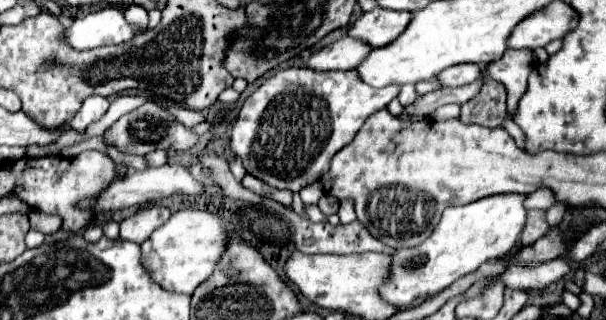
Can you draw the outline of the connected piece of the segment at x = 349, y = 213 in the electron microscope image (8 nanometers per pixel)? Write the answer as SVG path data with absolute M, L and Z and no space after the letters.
M346 199L340 203L340 209L338 209L338 217L340 217L340 223L350 223L356 219L356 213L354 213L354 203L352 199Z

